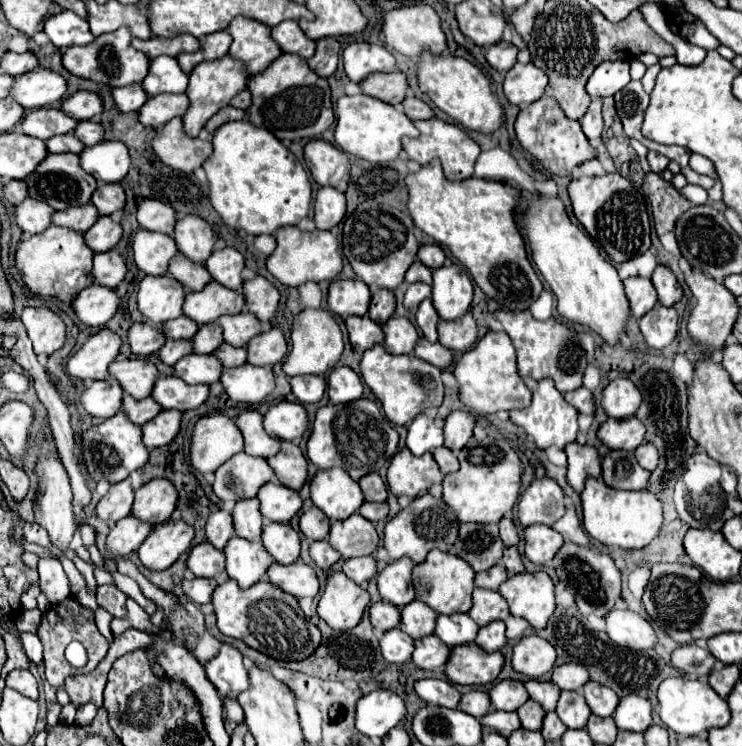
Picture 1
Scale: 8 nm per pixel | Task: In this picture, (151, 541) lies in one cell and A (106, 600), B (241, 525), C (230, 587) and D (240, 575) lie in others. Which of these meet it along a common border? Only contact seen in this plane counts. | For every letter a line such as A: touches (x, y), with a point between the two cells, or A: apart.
A: apart
B: apart
C: apart
D: apart

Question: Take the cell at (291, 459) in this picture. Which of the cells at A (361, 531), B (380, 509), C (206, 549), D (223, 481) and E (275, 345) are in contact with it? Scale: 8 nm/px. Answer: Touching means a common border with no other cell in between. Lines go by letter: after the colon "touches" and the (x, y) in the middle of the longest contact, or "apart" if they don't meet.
A: apart
B: apart
C: apart
D: touches (271, 468)
E: apart

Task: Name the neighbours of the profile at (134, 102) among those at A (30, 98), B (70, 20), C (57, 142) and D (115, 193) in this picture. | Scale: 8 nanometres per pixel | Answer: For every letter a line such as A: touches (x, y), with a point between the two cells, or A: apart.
A: apart
B: apart
C: apart
D: apart

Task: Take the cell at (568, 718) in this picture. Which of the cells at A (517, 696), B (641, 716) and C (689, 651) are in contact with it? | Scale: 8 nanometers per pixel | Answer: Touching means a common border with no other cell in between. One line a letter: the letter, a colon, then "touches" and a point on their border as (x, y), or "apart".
A: apart
B: apart
C: apart

